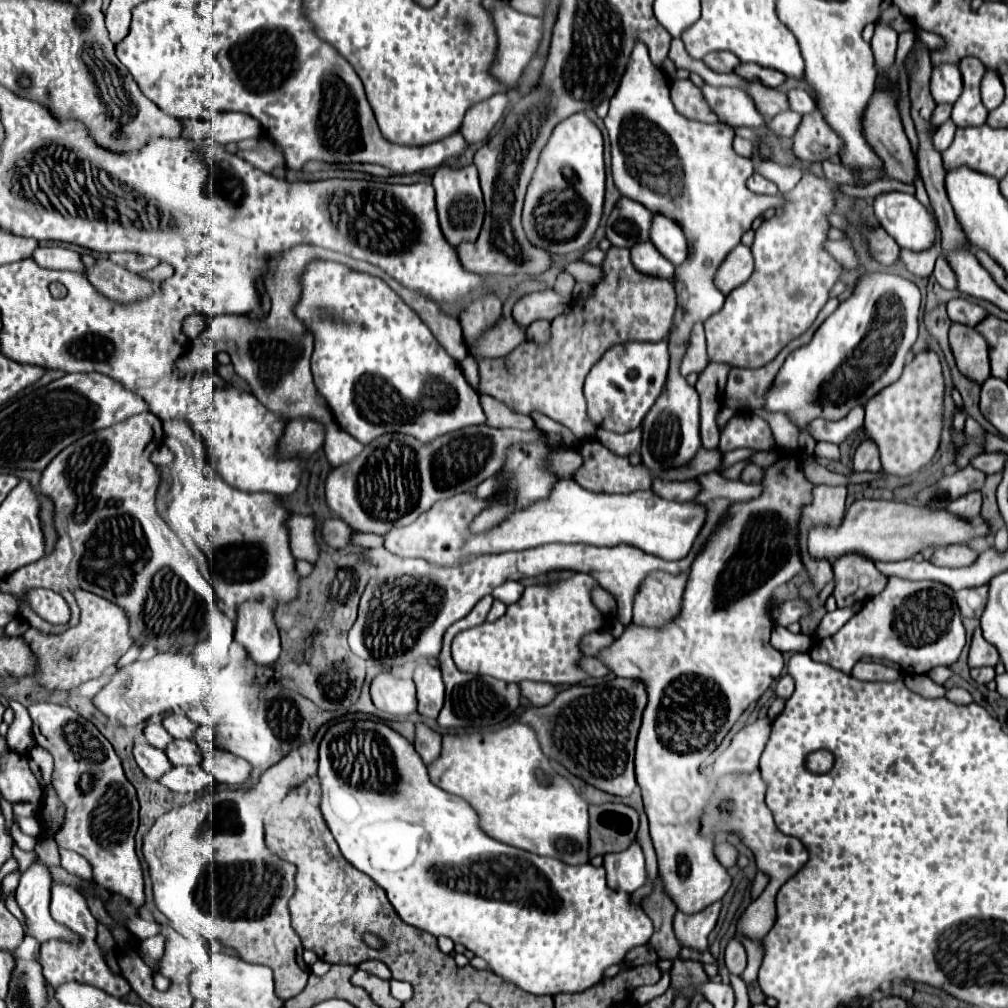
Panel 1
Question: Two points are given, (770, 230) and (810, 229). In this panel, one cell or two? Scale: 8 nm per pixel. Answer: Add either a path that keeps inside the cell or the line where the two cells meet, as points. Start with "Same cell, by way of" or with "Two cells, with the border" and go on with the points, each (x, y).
Same cell, by way of (790, 233)

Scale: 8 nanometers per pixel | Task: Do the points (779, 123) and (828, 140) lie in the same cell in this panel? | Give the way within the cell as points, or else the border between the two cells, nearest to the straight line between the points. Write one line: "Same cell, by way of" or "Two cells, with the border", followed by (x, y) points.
Two cells, with the border (790, 140), (795, 136), (795, 133), (797, 132), (799, 125), (801, 124), (803, 115)

